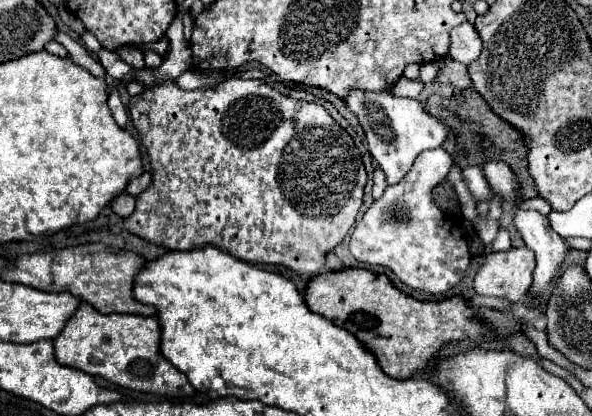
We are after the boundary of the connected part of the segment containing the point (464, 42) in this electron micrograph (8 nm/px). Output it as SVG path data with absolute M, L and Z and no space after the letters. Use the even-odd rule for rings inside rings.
M463 23L451 31L451 57L463 65L469 65L481 55L481 39L471 23Z

